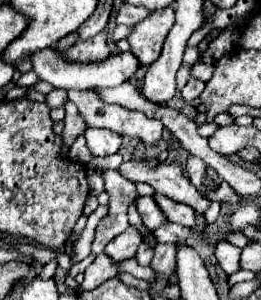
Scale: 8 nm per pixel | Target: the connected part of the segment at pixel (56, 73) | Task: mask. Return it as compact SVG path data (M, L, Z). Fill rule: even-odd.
M46 48L44 52L38 52L36 56L32 56L30 62L32 62L32 70L38 74L40 80L46 80L54 84L54 88L64 88L64 90L116 86L116 84L130 80L130 76L140 68L140 62L130 52L114 54L106 62L100 62L100 64L70 64L64 60L64 54L60 54L56 48Z

